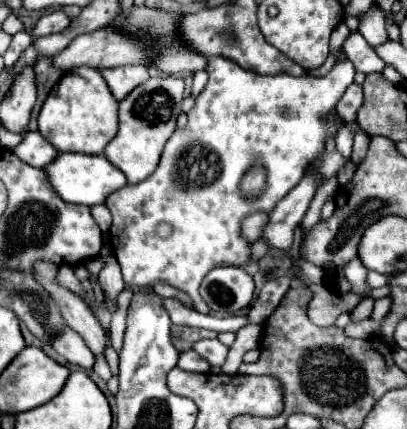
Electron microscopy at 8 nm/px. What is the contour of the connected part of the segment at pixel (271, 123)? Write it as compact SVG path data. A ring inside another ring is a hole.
M222 55L208 57L204 71L208 73L208 83L196 97L188 117L188 127L176 129L168 139L158 169L142 183L126 185L106 199L106 207L112 213L112 227L108 233L110 245L122 267L126 287L150 289L156 281L166 281L188 293L194 311L198 313L208 313L198 287L216 263L240 265L250 275L258 271L258 263L250 259L250 243L240 235L240 221L254 211L268 213L292 187L300 183L306 167L324 149L322 139L336 131L334 123L326 119L326 115L354 81L354 65L350 61L334 65L332 71L320 79L308 75L258 75ZM252 165L262 165L268 171L268 189L256 201L246 201L240 195L240 179Z

